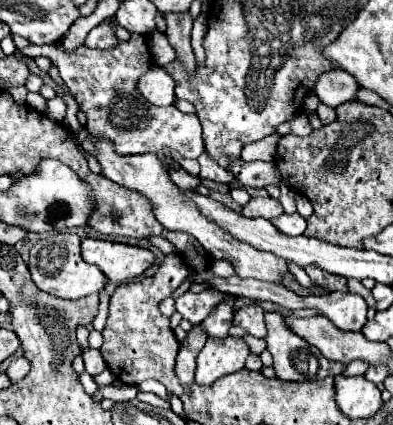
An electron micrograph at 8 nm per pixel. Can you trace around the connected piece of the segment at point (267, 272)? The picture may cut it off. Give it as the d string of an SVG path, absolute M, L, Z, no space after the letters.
M94 138L96 140L96 148L98 148L98 162L102 166L102 174L124 186L124 188L130 188L130 190L136 190L140 192L154 208L154 216L156 220L160 220L168 230L180 230L180 232L188 232L192 234L200 244L202 248L216 260L228 260L236 274L242 276L242 278L256 278L256 280L266 280L266 282L274 282L274 284L280 284L280 278L282 276L292 276L286 268L286 262L272 254L272 252L264 252L264 250L258 250L258 248L252 248L250 244L234 238L232 234L228 234L222 226L218 226L216 222L212 222L210 218L206 218L200 208L188 200L180 188L176 188L176 184L172 184L164 164L160 162L160 158L156 154L136 154L136 156L116 156L112 152L112 144L108 144L106 140L100 140L100 138Z

